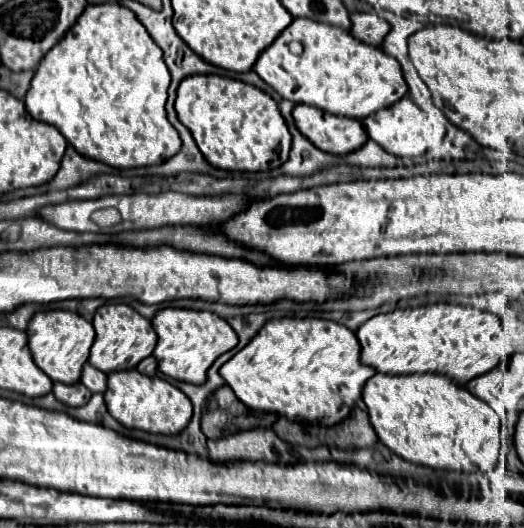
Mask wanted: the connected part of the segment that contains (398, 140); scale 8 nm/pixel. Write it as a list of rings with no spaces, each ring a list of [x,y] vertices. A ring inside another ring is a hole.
[[[407,96],[399,102],[395,102],[391,108],[383,108],[383,110],[363,118],[363,126],[369,134],[369,138],[373,138],[385,152],[389,152],[393,156],[419,156],[425,150],[429,150],[431,126],[427,122],[427,116]]]

